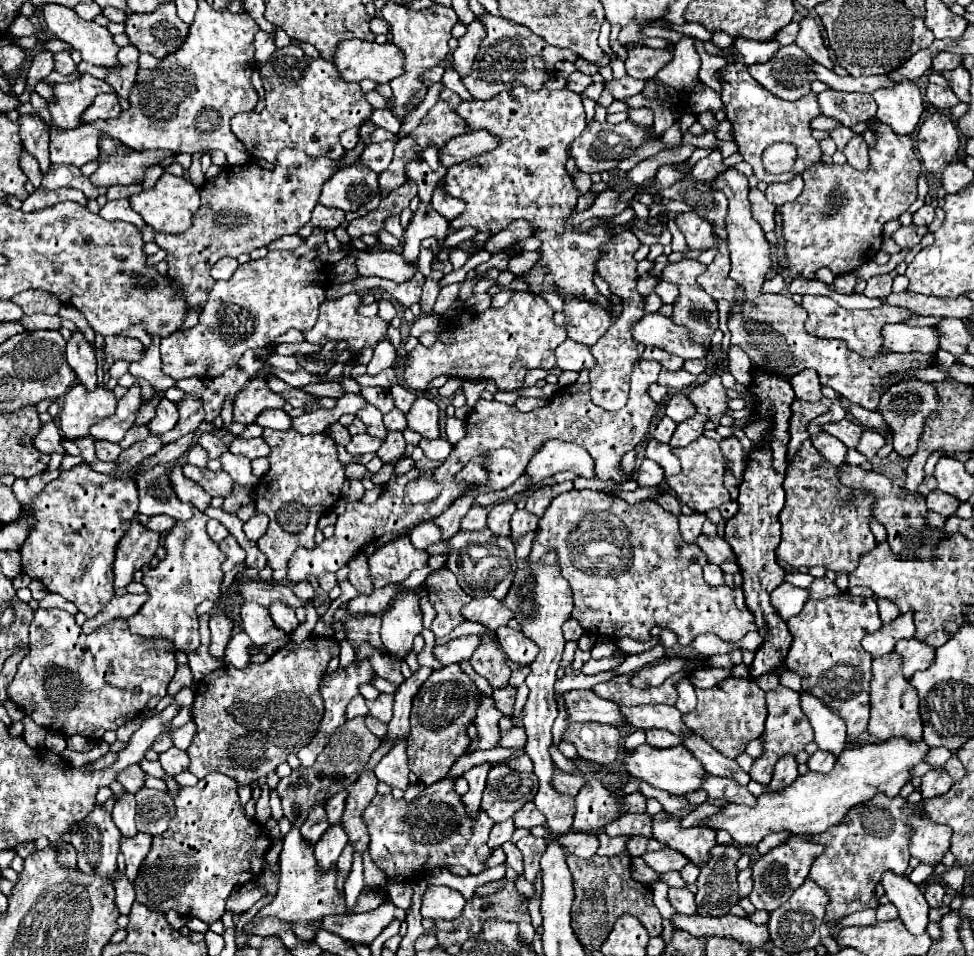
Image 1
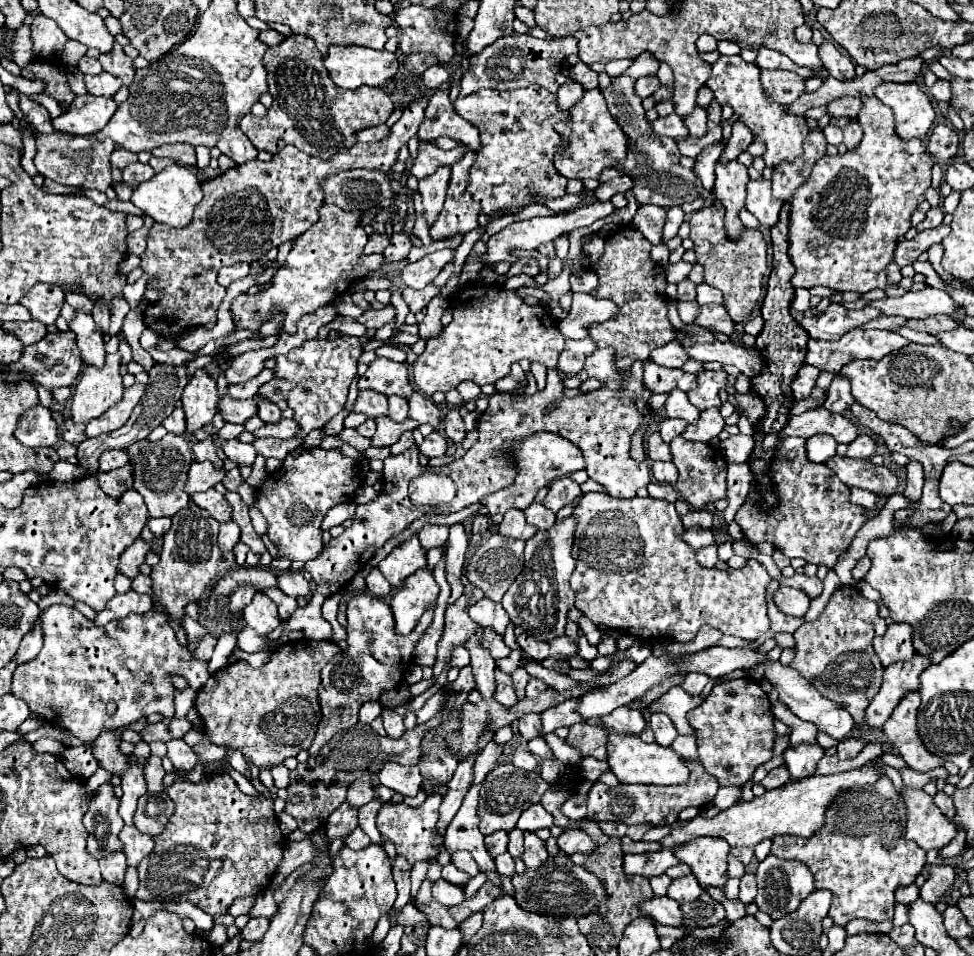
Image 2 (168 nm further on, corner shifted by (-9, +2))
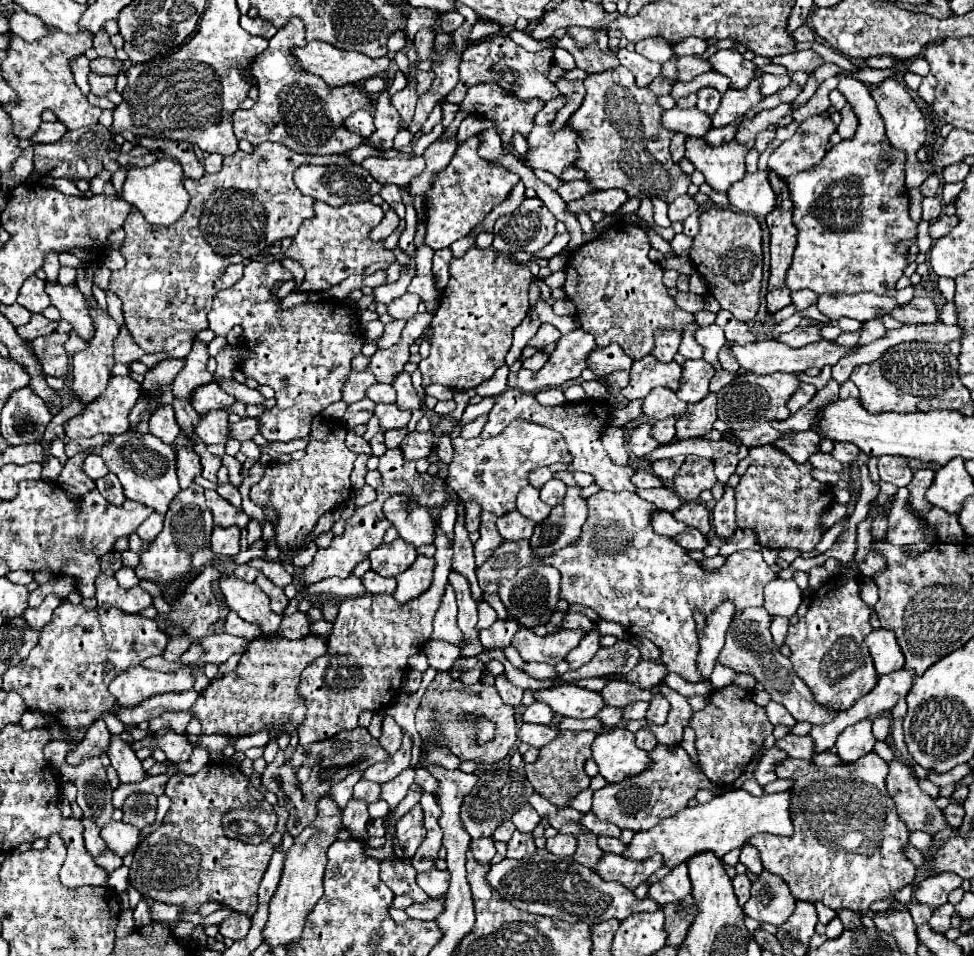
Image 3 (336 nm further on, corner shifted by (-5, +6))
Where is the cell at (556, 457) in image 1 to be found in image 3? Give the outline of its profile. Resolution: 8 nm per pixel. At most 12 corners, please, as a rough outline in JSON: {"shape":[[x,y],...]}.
{"shape":[[513,421],[491,439],[451,439],[447,487],[483,507],[481,567],[501,545],[527,473],[571,463],[565,439]]}

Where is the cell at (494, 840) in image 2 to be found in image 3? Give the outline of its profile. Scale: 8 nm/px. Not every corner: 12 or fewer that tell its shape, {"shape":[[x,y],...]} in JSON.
{"shape":[[491,837],[473,839],[471,853],[481,865],[491,863],[495,841]]}

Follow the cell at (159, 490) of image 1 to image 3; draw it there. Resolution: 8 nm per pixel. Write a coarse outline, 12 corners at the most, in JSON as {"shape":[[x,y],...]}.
{"shape":[[151,433],[69,439],[99,455],[127,499],[161,515],[179,493],[175,451]]}

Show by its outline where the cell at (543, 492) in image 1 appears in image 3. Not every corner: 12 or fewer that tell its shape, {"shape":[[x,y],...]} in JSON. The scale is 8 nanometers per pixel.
{"shape":[[551,479],[541,487],[541,501],[561,505],[567,485]]}

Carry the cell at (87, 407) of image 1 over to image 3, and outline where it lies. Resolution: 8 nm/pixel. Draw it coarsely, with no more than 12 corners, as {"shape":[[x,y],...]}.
{"shape":[[87,301],[95,335],[73,353],[73,391],[89,405],[111,379],[115,319]]}

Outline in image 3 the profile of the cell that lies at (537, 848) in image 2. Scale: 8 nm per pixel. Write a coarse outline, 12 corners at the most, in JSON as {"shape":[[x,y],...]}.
{"shape":[[515,831],[507,843],[511,859],[531,857],[537,851],[533,835]]}

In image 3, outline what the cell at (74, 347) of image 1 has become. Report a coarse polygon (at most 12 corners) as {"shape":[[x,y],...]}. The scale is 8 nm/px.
{"shape":[[45,283],[51,305],[83,341],[93,337],[87,299],[75,285]]}

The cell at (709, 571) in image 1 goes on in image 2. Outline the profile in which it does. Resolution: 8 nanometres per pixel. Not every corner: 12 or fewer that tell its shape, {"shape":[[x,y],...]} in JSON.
{"shape":[[717,545],[697,551],[697,561],[713,569],[719,561]]}

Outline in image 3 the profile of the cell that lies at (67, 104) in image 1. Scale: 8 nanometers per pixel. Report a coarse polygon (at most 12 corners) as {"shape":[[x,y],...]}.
{"shape":[[89,73],[93,95],[115,89],[117,77]]}

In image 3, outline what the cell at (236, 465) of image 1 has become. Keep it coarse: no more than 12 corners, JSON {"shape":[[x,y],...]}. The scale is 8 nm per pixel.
{"shape":[[227,411],[201,415],[193,425],[205,443],[227,443]]}

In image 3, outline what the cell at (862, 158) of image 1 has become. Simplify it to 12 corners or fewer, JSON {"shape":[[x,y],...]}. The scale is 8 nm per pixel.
{"shape":[[847,103],[841,109],[841,125],[837,133],[851,139],[857,131],[857,115]]}

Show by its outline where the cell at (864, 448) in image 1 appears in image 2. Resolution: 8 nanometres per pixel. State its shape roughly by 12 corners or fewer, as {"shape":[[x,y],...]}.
{"shape":[[859,435],[849,443],[847,457],[871,459],[877,451],[877,439]]}

